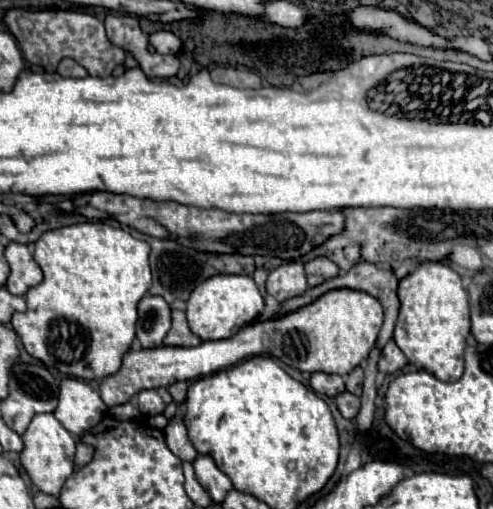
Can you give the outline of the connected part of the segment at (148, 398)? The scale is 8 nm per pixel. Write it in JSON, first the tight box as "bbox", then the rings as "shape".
{"bbox":[138,389,164,417],"shape":[[[144,389],[138,393],[138,409],[142,415],[152,417],[164,411],[164,401],[156,393],[156,389]]]}

